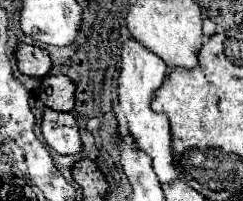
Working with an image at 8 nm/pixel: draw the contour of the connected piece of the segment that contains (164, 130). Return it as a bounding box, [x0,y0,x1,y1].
[118,38,180,184]

